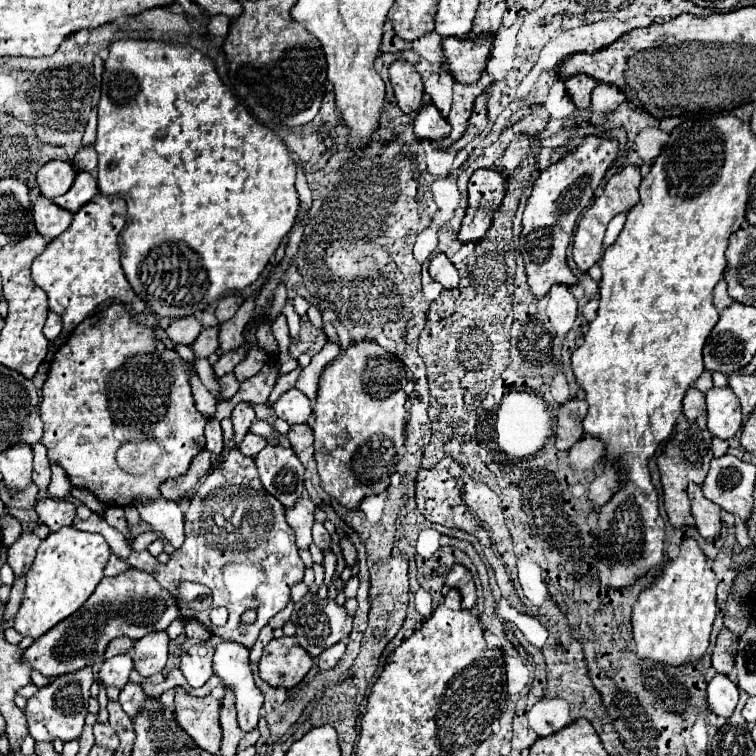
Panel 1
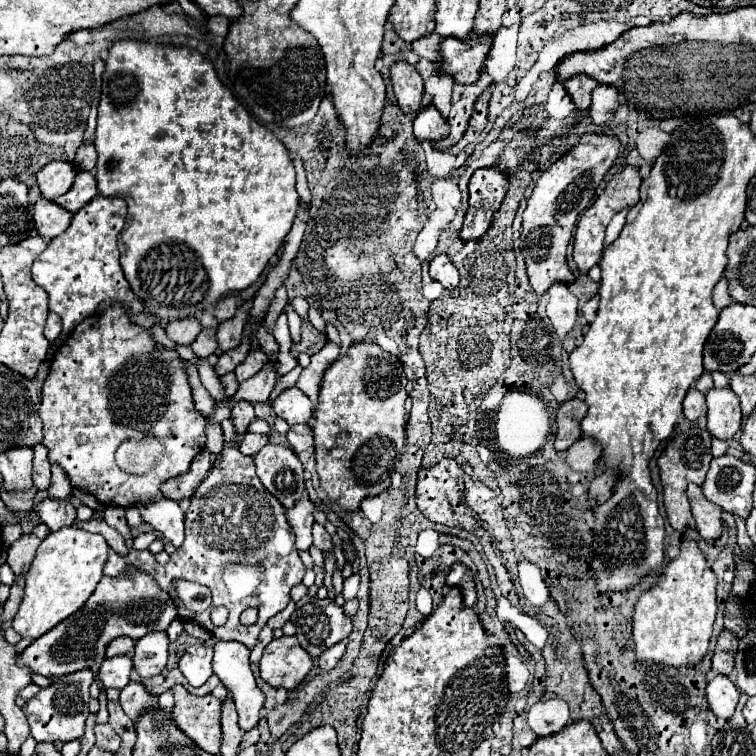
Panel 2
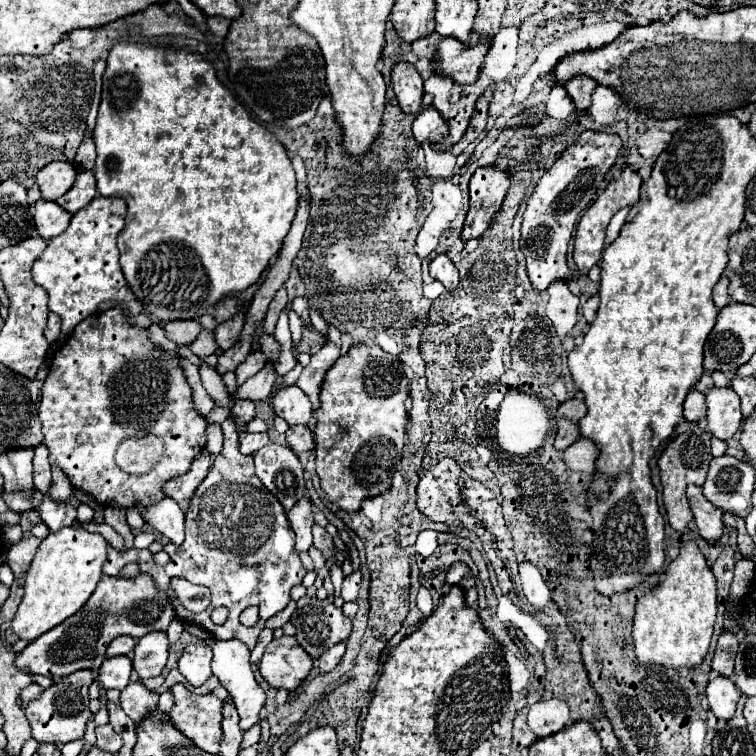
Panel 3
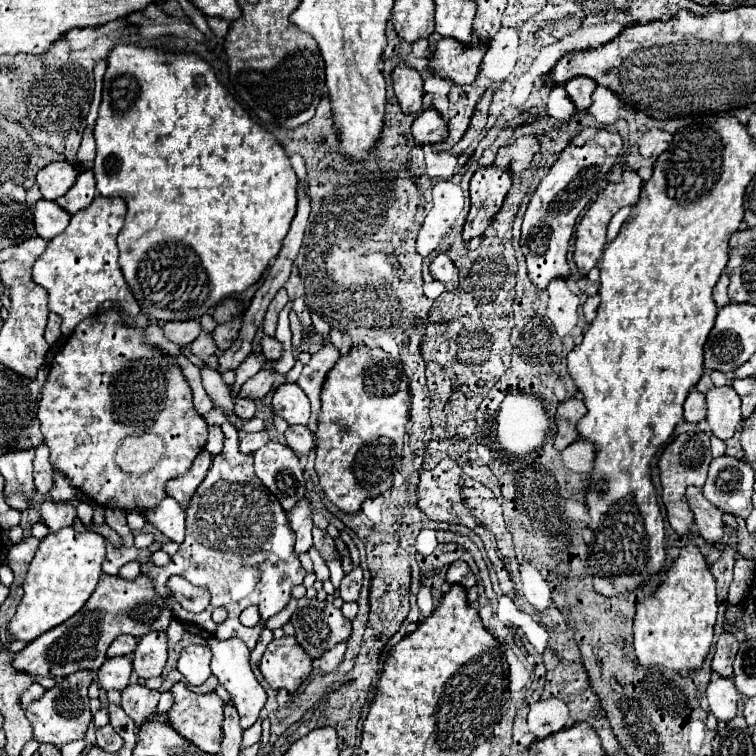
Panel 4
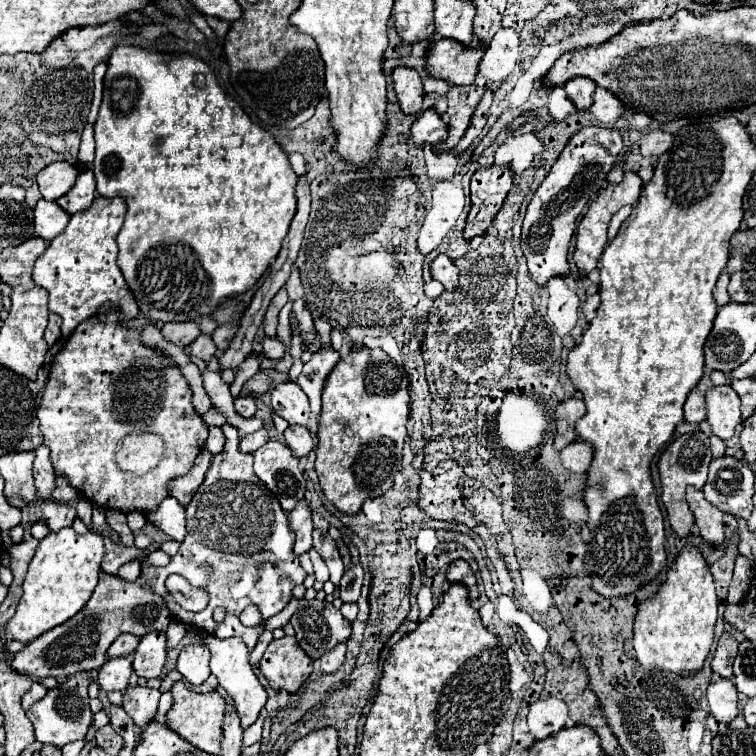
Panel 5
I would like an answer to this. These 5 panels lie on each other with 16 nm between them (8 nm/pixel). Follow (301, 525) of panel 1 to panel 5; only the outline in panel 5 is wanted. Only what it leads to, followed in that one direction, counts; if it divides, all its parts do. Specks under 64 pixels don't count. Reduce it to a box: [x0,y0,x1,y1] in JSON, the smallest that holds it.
[288,500,312,554]

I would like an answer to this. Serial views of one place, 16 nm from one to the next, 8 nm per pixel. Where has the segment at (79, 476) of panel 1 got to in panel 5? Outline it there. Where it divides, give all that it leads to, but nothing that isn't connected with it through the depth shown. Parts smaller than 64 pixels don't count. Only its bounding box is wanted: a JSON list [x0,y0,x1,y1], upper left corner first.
[38,312,208,514]

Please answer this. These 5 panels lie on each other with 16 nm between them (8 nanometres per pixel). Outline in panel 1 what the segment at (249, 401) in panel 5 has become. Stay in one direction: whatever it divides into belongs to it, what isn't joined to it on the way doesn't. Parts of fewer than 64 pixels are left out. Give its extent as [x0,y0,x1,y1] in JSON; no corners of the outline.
[230,402,256,446]

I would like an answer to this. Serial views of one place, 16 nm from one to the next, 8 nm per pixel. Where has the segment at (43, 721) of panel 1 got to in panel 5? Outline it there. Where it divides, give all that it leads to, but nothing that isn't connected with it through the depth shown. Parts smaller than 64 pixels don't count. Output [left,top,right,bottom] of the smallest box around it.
[26,672,92,746]

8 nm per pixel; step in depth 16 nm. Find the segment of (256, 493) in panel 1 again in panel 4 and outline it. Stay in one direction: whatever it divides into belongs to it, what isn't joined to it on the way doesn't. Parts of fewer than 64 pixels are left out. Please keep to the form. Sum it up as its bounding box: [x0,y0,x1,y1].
[102,420,306,650]

